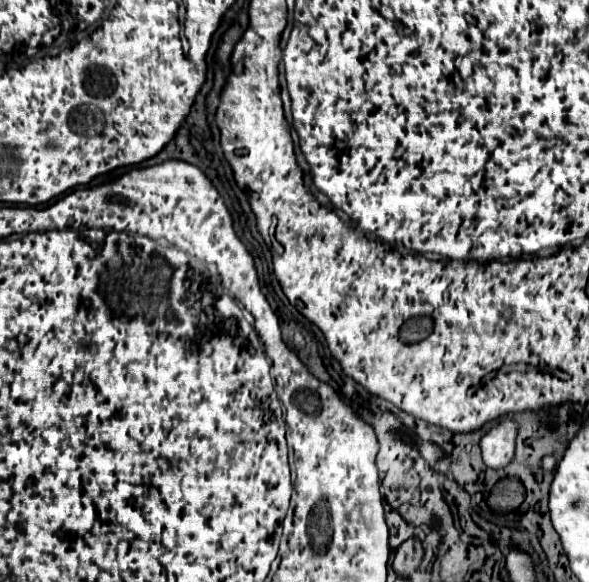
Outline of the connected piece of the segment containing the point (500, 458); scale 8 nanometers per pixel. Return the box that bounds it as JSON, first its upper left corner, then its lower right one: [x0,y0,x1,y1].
[482,419,518,469]

